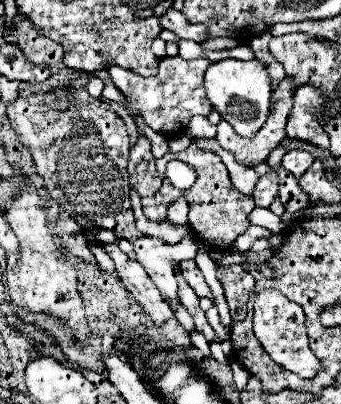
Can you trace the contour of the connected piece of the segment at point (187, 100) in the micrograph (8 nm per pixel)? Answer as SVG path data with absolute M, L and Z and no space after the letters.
M166 56L160 60L160 70L152 78L138 76L134 72L118 68L118 66L108 68L108 72L110 72L116 88L126 96L132 110L136 114L140 114L152 130L156 130L160 134L172 134L172 132L180 132L182 128L186 130L192 116L196 116L196 114L208 116L212 112L212 104L208 102L206 92L204 92L204 72L208 66L210 66L208 58L184 60L180 56L174 56L174 58Z

